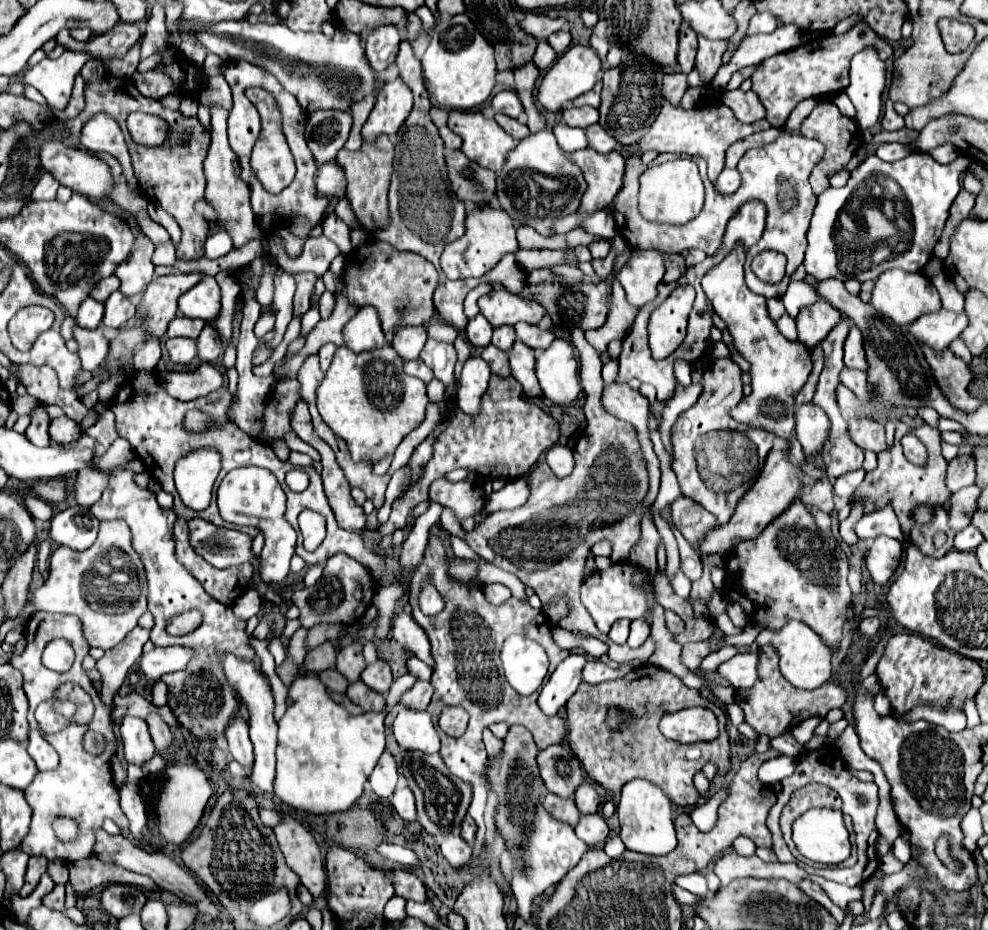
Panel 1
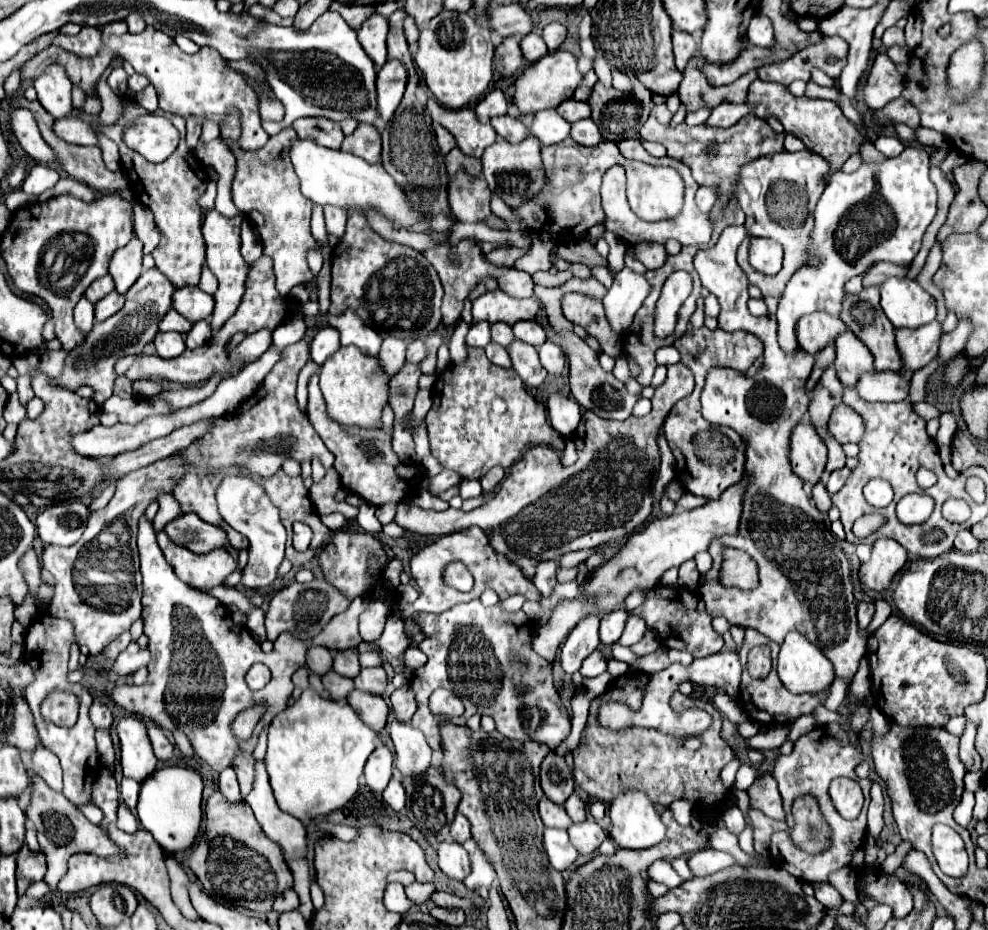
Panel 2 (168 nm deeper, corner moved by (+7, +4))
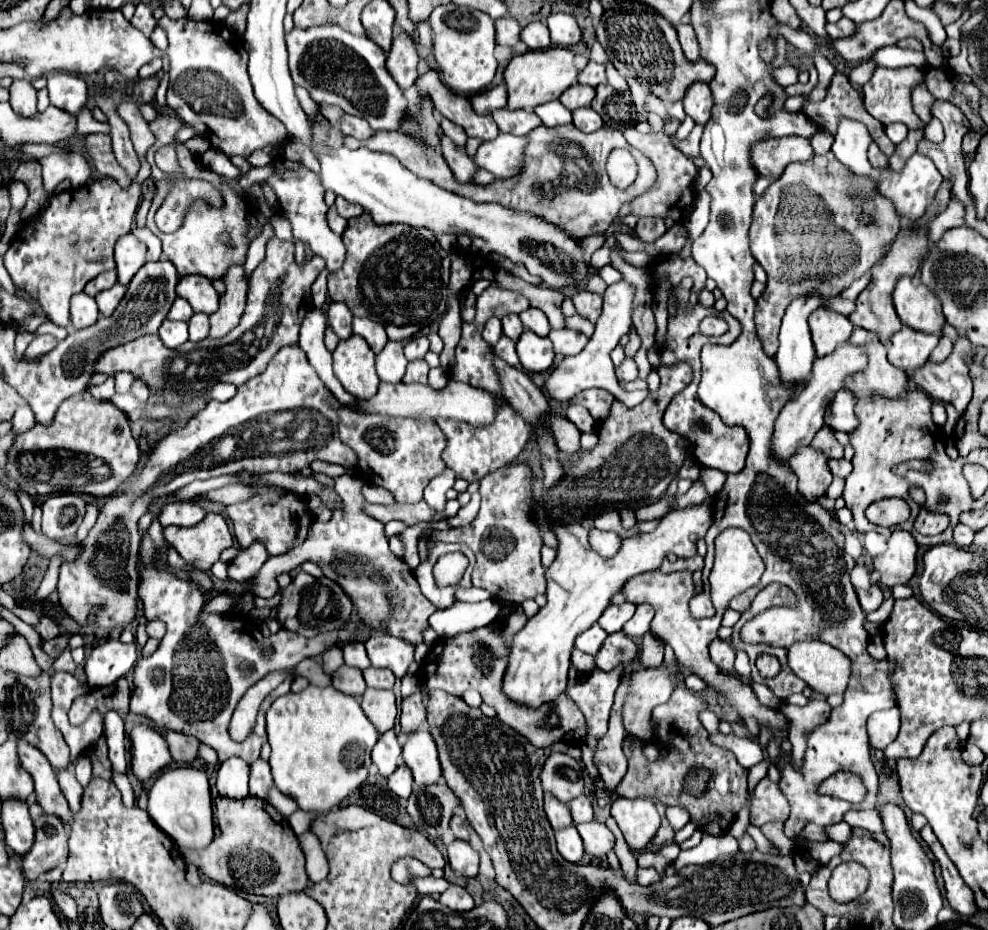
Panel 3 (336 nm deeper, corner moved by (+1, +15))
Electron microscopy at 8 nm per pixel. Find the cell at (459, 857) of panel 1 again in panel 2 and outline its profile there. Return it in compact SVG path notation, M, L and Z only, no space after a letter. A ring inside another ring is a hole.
M445 840L439 844L437 852L439 852L439 868L449 878L463 880L469 874L469 870L471 870L469 854L461 844L457 844L453 840Z

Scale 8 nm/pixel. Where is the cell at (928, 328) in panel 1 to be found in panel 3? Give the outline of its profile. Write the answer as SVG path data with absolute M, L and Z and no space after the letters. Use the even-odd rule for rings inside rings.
M903 325L893 337L891 337L891 347L889 347L889 361L895 367L901 367L905 371L919 369L925 365L929 359L931 351L937 347L939 337L927 335L921 331L915 331L907 325Z

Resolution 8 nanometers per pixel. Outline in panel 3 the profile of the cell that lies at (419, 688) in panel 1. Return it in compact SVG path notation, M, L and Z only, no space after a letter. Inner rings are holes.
M415 693L409 699L403 699L403 705L401 705L401 731L403 733L413 733L421 727L423 721L425 721L423 693Z

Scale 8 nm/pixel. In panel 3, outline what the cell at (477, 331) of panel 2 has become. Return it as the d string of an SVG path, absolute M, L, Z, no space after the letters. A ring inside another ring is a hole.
M491 317L487 323L485 323L485 329L483 329L483 339L493 347L501 337L501 321L497 317Z

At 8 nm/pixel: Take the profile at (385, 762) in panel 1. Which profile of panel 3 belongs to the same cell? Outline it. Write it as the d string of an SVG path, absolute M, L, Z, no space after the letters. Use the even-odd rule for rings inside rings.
M387 731L379 735L379 741L373 747L373 763L379 767L379 773L383 777L389 777L401 759L401 745L397 743L395 731Z

